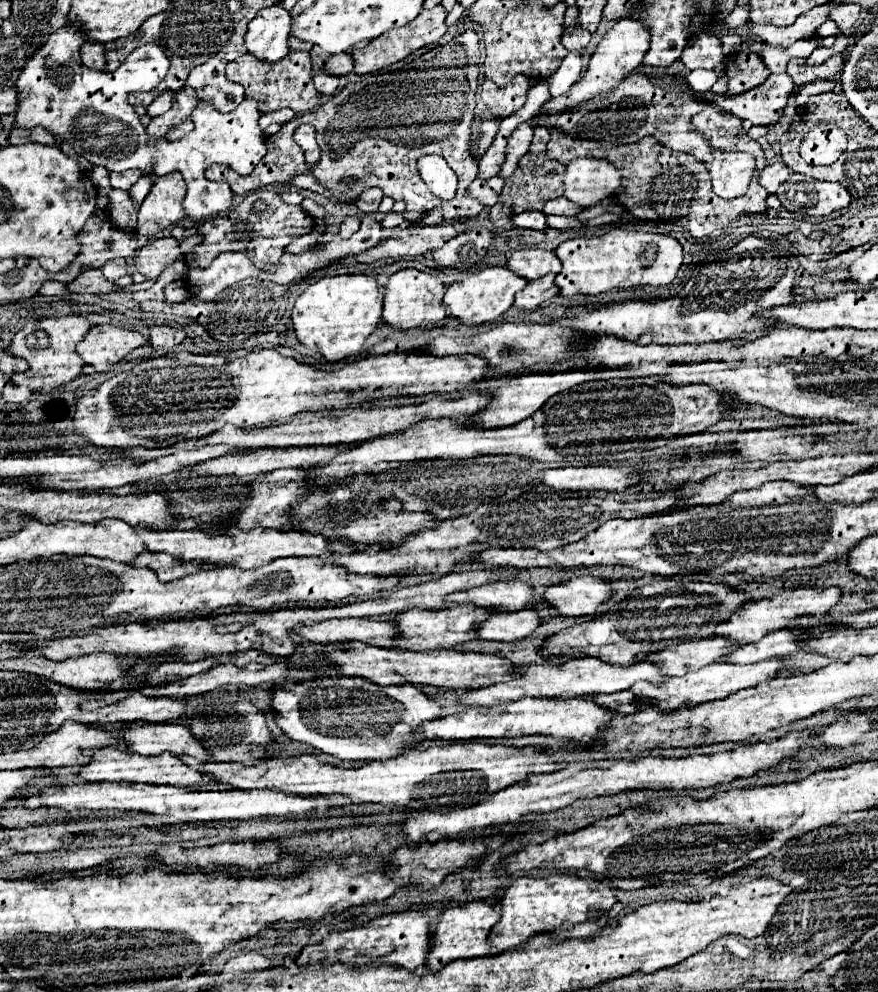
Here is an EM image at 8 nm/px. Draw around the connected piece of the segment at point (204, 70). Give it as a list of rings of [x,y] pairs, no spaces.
[[[210,57],[208,63],[198,65],[190,71],[186,85],[198,93],[198,99],[212,99],[218,111],[228,113],[228,111],[234,111],[246,95],[242,85],[226,79],[224,67],[226,67],[224,59]]]

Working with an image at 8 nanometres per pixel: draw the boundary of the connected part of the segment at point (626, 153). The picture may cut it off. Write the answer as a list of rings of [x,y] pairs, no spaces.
[[[546,115],[534,117],[534,125],[546,127],[550,131],[552,139],[546,145],[546,153],[550,159],[562,165],[568,165],[574,157],[598,157],[624,169],[630,183],[630,197],[620,195],[616,199],[628,213],[632,213],[642,221],[670,221],[676,223],[678,227],[684,227],[692,237],[700,239],[716,229],[728,227],[728,223],[740,215],[766,211],[768,193],[758,183],[758,177],[752,179],[752,185],[744,197],[720,199],[712,191],[710,173],[694,155],[678,153],[666,145],[660,145],[652,137],[644,137],[640,143],[634,145],[612,145],[612,143],[586,141],[578,137],[568,137],[566,133],[558,133],[558,129],[554,129],[554,125],[550,123],[550,117]]]

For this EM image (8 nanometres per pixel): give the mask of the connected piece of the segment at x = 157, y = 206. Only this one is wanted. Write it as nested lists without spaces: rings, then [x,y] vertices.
[[[178,171],[158,177],[138,211],[136,233],[142,237],[152,237],[166,227],[182,221],[186,217],[182,207],[184,195],[186,185]]]

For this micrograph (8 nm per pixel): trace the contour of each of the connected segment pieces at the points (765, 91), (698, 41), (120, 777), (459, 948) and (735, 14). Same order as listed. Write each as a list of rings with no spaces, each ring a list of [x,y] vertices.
[[[788,73],[770,75],[758,89],[750,89],[750,93],[742,93],[738,97],[716,95],[716,93],[694,93],[698,101],[708,101],[732,113],[740,119],[748,119],[754,125],[774,125],[782,117],[782,111],[794,91],[792,77]]]
[[[700,33],[698,37],[694,37],[690,45],[686,45],[686,49],[682,51],[682,63],[690,71],[700,69],[700,67],[714,69],[722,61],[724,61],[724,55],[722,55],[720,39],[706,33]]]
[[[102,747],[102,749],[90,749],[84,751],[84,755],[90,757],[90,763],[84,765],[78,771],[78,777],[90,783],[98,781],[130,781],[130,783],[150,783],[150,785],[176,785],[176,787],[192,787],[192,785],[208,785],[216,783],[210,775],[200,775],[192,767],[184,765],[180,757],[174,757],[170,753],[162,753],[156,757],[144,757],[138,753],[130,753],[128,749],[114,749],[114,747]]]
[[[472,901],[472,903],[444,911],[440,917],[436,935],[434,935],[434,947],[428,953],[426,967],[430,971],[440,971],[444,965],[448,965],[450,961],[456,961],[456,959],[474,959],[474,957],[490,955],[488,933],[498,921],[500,921],[500,913],[484,901]]]
[[[744,5],[744,7],[736,7],[730,15],[724,17],[722,23],[724,23],[726,27],[730,27],[730,29],[740,27],[740,25],[744,25],[744,23],[748,21],[748,13],[750,13],[750,7],[748,7],[748,5]]]

